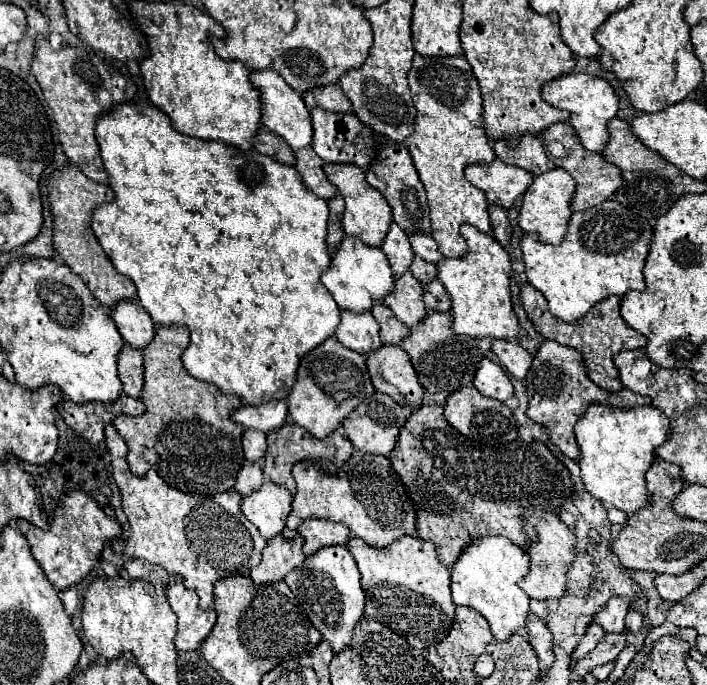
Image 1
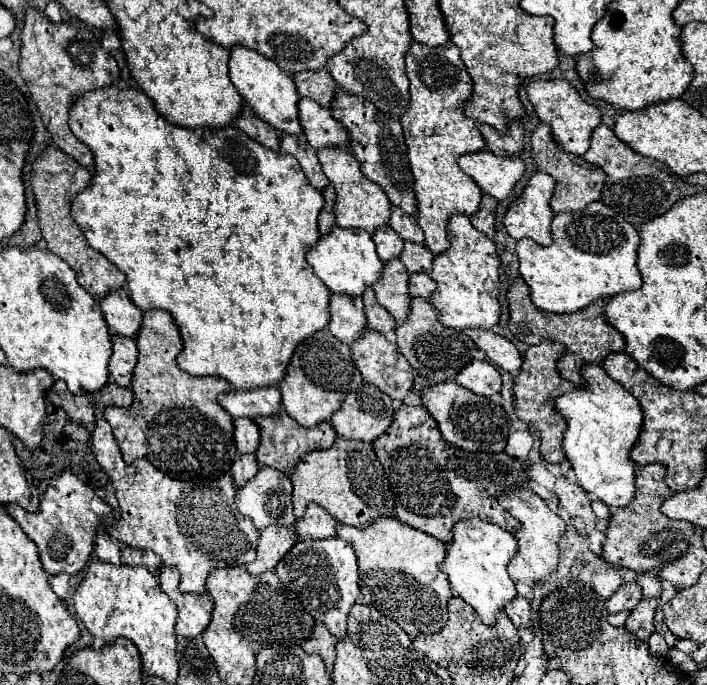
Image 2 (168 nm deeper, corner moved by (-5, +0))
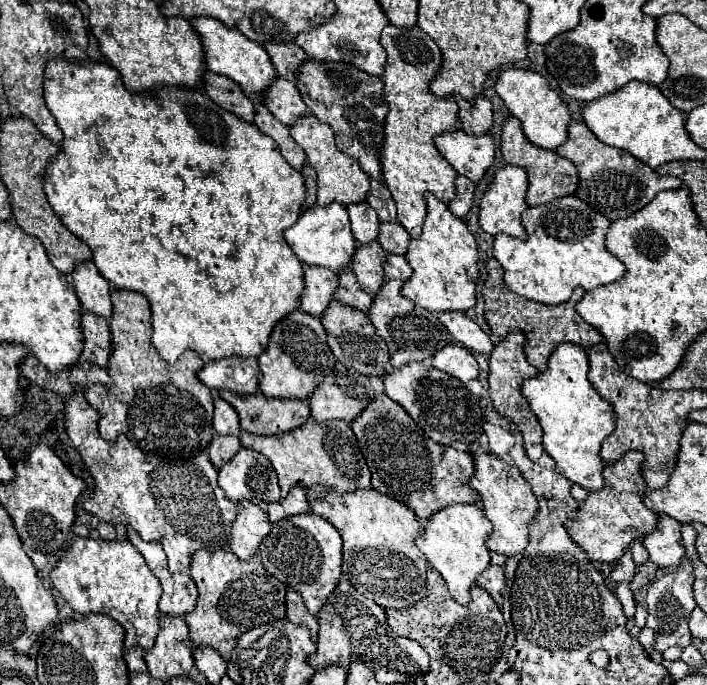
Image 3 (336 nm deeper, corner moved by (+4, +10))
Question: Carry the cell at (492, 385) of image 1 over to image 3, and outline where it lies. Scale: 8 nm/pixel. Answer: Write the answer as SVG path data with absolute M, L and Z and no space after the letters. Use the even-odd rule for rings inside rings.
M455 344L445 346L443 350L439 350L435 354L433 366L451 374L453 378L457 378L461 382L479 378L479 364L477 364L475 356L471 354L471 350L467 350L465 346L455 346Z

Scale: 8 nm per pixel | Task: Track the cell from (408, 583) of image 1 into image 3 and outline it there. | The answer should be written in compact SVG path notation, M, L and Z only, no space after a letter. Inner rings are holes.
M327 486L307 488L307 498L315 514L331 522L343 536L343 576L365 596L371 596L377 606L389 610L409 610L425 598L427 558L417 550L415 540L423 526L415 514L393 498L383 498L377 490L355 490L337 494Z

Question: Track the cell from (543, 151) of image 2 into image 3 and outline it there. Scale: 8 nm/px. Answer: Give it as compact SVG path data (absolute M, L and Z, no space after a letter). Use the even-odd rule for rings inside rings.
M509 116L509 120L503 126L501 132L501 152L507 160L507 164L521 166L527 170L529 176L529 190L527 190L527 204L529 206L541 206L553 200L559 200L563 196L569 196L577 190L579 176L577 176L577 166L569 162L567 158L555 154L555 150L543 150L535 144L529 144L521 130L521 122L515 116Z

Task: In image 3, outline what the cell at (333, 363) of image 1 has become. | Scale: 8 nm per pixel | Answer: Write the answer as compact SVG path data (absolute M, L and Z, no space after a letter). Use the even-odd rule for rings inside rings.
M301 310L285 316L273 330L265 354L259 358L261 366L261 392L269 398L293 398L309 400L315 388L323 382L327 374L333 372L337 358L333 356L327 334L319 318L305 314Z

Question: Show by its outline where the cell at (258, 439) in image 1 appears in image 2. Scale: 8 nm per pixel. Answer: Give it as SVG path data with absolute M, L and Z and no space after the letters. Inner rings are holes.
M234 420L234 442L240 454L256 452L258 448L258 426L254 420Z

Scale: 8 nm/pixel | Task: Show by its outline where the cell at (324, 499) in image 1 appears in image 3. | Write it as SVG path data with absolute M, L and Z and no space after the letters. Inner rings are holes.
M309 420L299 430L291 430L289 434L281 434L281 436L265 436L265 438L249 436L249 434L243 434L241 430L239 438L245 448L251 448L269 458L269 462L277 472L283 498L293 486L309 488L315 484L323 484L337 490L339 494L347 494L357 488L363 488L363 490L371 488L371 472L357 446L357 438L351 430L351 424L347 422Z

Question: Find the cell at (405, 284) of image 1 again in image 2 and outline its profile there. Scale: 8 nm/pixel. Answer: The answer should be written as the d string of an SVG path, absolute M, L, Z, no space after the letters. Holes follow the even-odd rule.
M400 260L384 262L384 274L378 284L374 284L374 294L380 306L384 306L396 322L404 322L410 312L410 294L408 294L408 270Z

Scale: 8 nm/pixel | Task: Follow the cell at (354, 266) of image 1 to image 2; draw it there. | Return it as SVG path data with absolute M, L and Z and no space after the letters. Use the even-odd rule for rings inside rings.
M332 226L326 236L318 238L318 242L306 252L306 260L312 266L314 274L330 288L330 292L346 296L362 296L364 284L372 286L374 282L378 282L384 266L384 262L376 254L376 244L366 230L338 226Z

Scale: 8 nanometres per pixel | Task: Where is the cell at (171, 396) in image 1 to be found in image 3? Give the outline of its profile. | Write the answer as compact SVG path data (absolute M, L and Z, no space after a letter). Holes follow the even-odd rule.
M113 290L111 300L115 306L111 320L113 354L109 358L107 372L113 378L113 384L95 384L85 392L87 402L101 416L101 436L107 442L115 442L119 434L125 434L141 450L145 446L151 446L147 448L147 454L157 454L169 460L195 458L197 454L207 450L209 442L215 436L213 394L197 378L197 372L205 366L203 360L197 358L197 354L183 354L175 364L167 364L165 360L161 360L151 342L149 300L143 294L129 290Z

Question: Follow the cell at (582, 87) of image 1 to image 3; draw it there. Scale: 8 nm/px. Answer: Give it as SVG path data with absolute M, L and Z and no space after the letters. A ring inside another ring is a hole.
M507 68L501 72L497 84L495 84L497 94L503 98L505 106L513 116L521 120L523 134L527 136L529 142L535 146L555 150L563 142L567 142L567 126L571 122L571 114L567 110L567 104L559 98L559 94L551 88L545 76L533 70L523 70L523 68Z

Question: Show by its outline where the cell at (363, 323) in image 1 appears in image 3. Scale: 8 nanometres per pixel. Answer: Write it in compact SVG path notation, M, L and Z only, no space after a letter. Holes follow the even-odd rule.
M303 266L305 270L305 292L301 296L301 310L321 318L339 288L339 278L331 270L319 266Z

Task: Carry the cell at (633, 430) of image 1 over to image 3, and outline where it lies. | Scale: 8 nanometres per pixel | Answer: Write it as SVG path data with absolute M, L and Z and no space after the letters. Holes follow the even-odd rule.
M561 344L551 354L547 370L541 372L537 378L525 380L521 388L523 388L523 396L529 400L529 408L537 414L539 424L543 428L543 448L557 462L559 472L571 482L587 488L589 492L603 490L605 488L605 478L603 478L605 460L601 458L599 452L601 452L603 440L615 430L617 418L613 414L613 404L605 402L605 398L591 386L587 378L587 352L575 344Z

